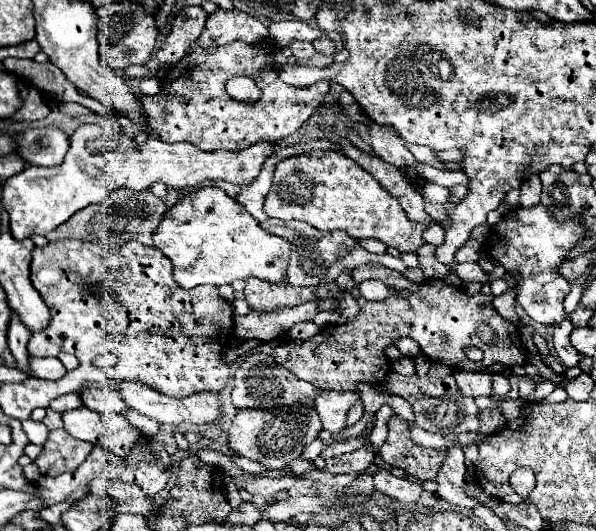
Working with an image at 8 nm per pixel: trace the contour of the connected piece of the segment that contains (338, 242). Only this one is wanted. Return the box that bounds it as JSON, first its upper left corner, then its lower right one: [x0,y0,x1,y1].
[261,218,355,286]

